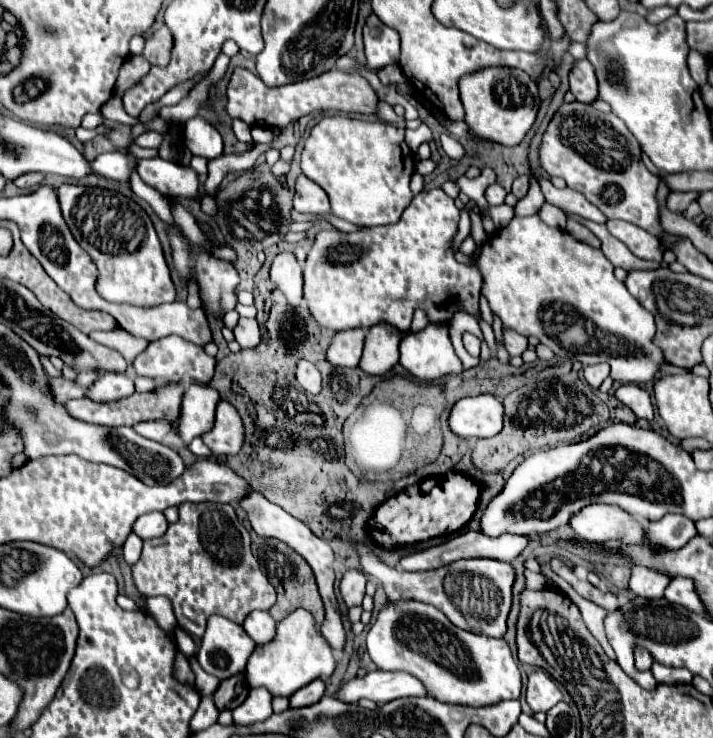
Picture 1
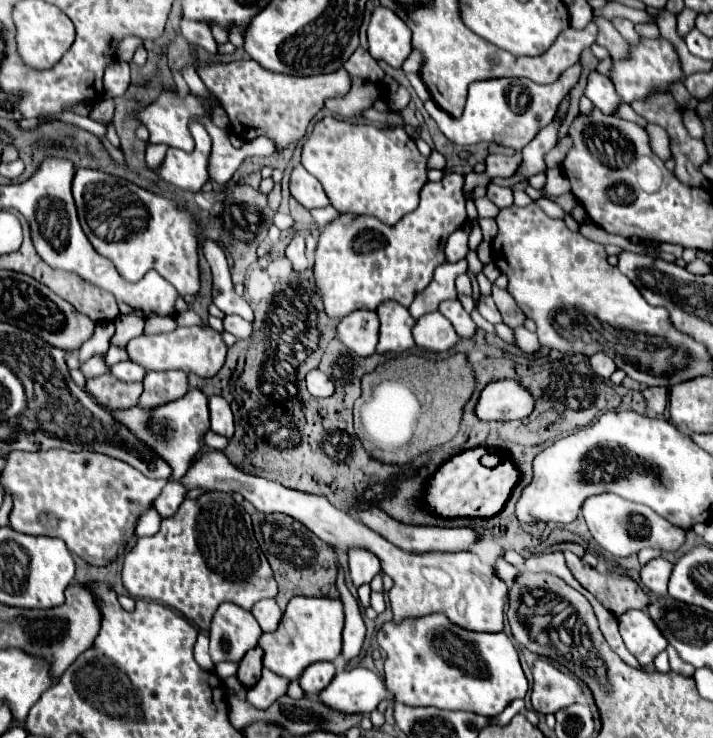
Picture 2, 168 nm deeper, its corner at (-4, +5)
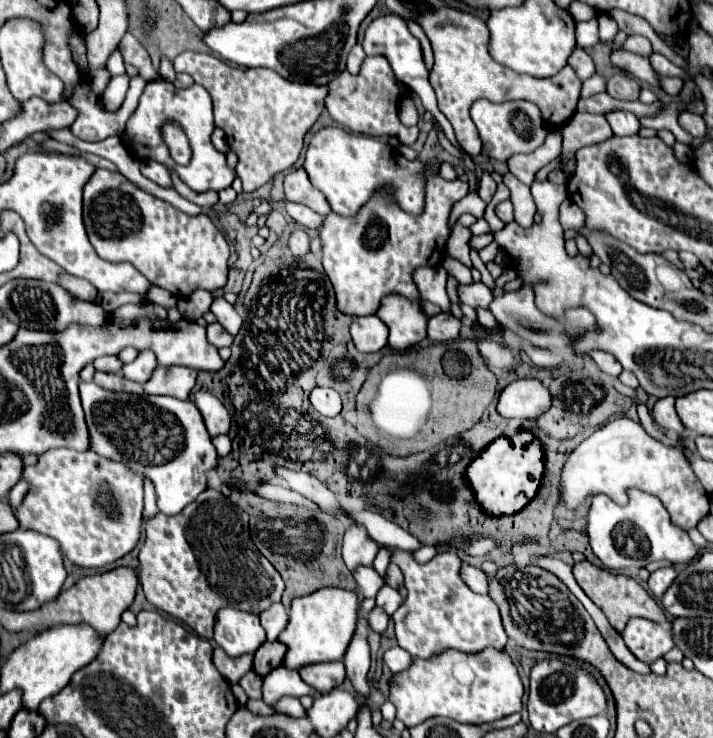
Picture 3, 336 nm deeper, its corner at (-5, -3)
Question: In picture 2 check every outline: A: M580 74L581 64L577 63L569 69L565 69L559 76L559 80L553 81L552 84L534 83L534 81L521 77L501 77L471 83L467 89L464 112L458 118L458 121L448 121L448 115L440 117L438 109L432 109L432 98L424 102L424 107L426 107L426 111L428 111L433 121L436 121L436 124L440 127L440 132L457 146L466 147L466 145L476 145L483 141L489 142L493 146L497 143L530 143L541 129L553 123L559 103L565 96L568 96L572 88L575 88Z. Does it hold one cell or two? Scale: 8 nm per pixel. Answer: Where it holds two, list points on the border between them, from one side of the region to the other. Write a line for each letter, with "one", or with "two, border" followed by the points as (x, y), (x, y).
A: one

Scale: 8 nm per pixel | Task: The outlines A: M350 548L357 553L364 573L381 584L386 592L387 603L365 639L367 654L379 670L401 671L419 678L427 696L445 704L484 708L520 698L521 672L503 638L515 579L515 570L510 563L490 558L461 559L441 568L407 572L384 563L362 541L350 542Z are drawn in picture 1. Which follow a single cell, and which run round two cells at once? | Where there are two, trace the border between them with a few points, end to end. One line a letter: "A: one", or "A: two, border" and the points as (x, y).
A: two, border (386, 603), (408, 599), (430, 603), (455, 625), (463, 629), (502, 638)

